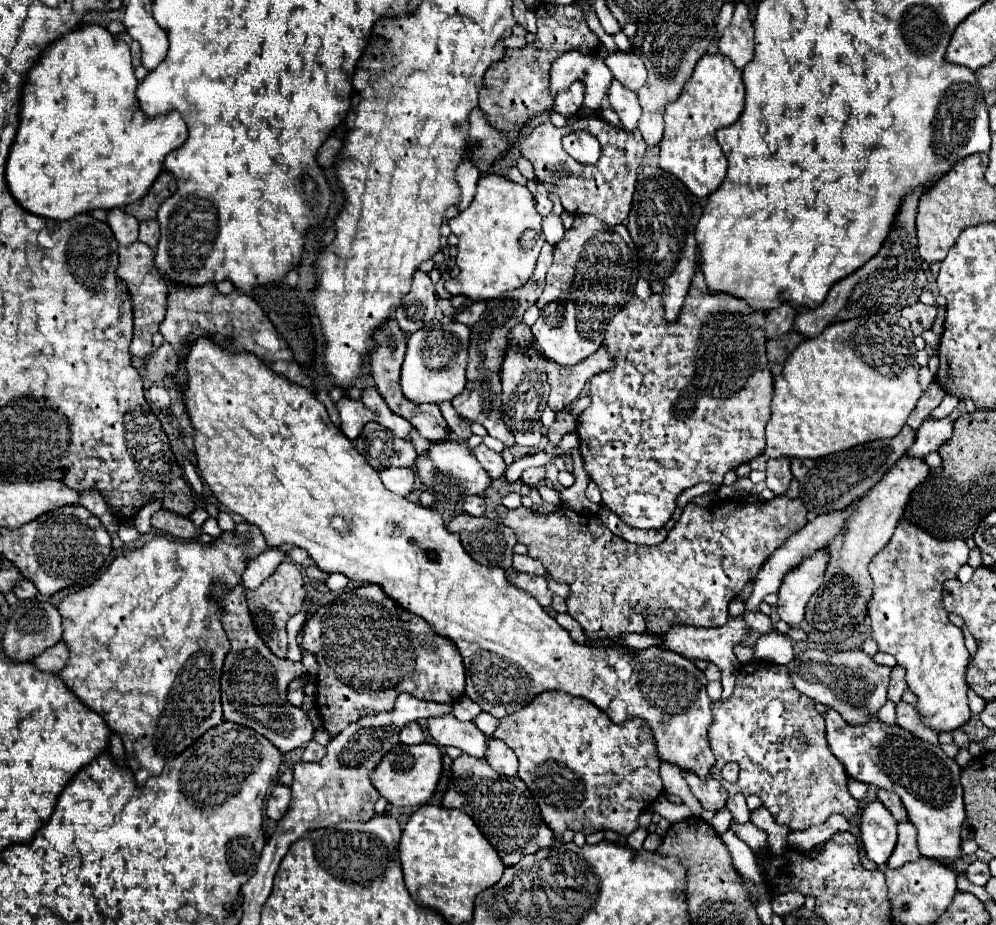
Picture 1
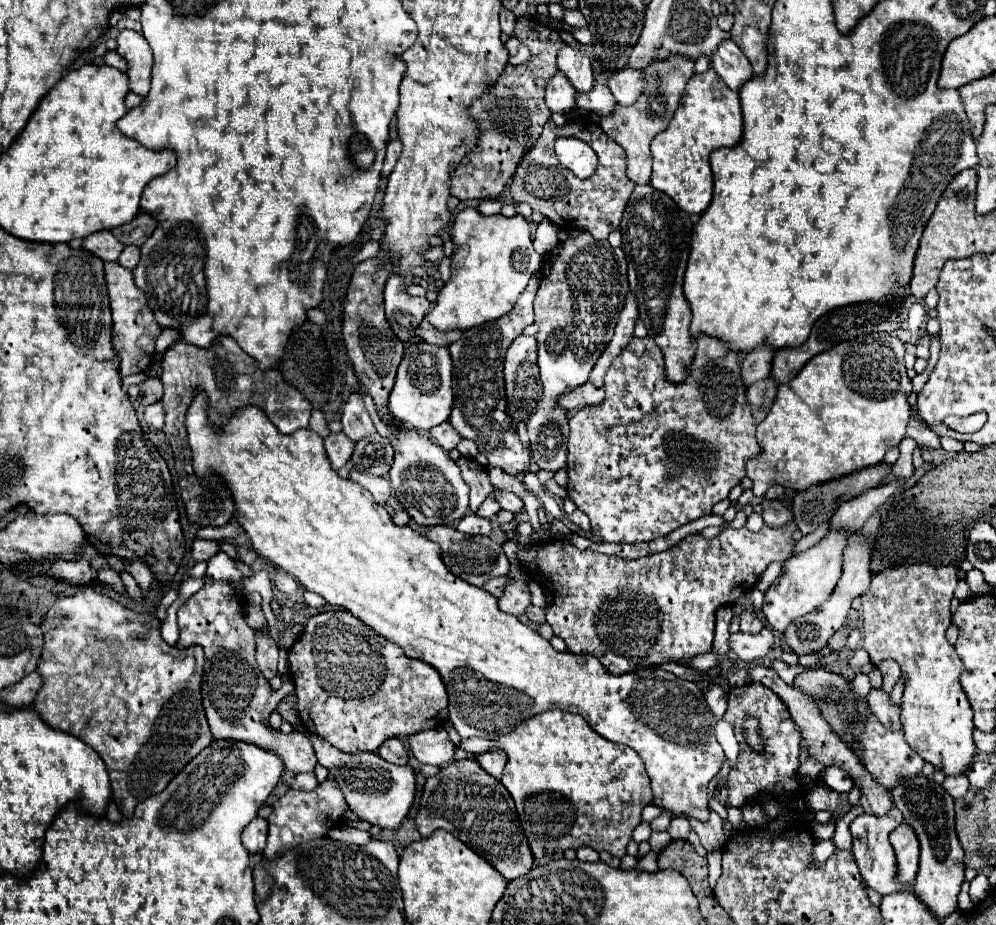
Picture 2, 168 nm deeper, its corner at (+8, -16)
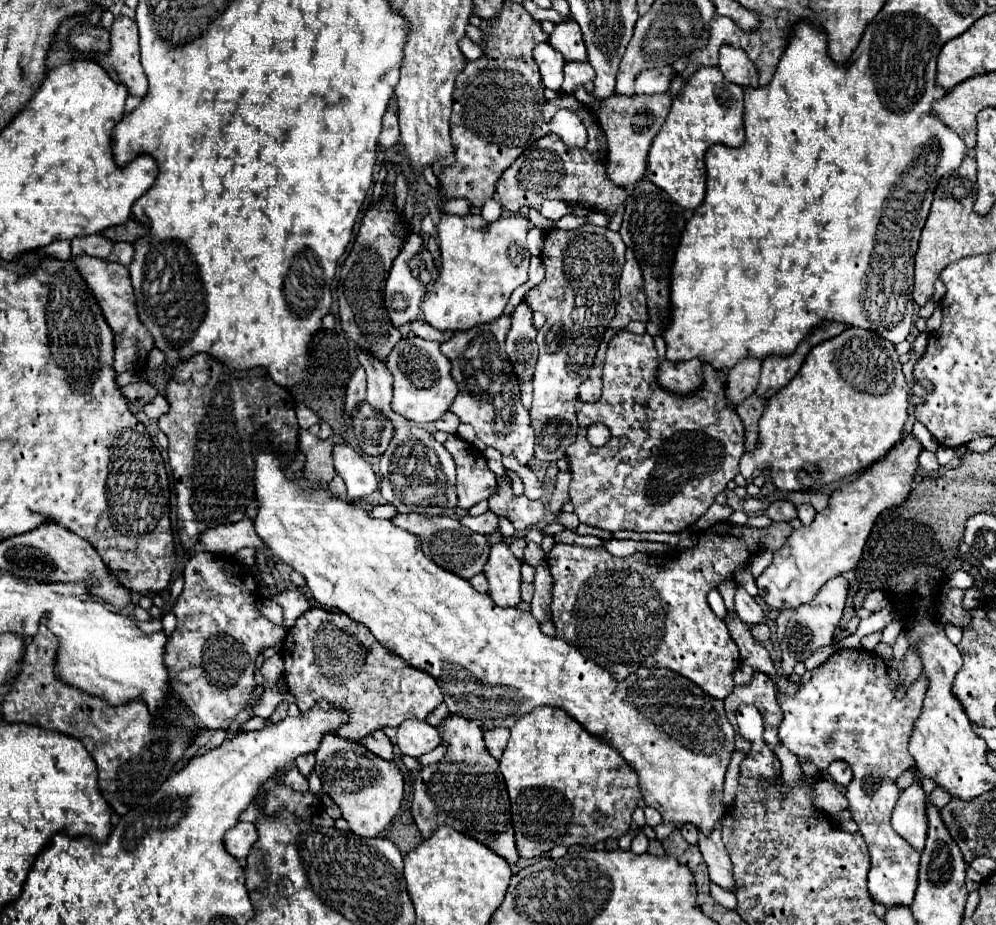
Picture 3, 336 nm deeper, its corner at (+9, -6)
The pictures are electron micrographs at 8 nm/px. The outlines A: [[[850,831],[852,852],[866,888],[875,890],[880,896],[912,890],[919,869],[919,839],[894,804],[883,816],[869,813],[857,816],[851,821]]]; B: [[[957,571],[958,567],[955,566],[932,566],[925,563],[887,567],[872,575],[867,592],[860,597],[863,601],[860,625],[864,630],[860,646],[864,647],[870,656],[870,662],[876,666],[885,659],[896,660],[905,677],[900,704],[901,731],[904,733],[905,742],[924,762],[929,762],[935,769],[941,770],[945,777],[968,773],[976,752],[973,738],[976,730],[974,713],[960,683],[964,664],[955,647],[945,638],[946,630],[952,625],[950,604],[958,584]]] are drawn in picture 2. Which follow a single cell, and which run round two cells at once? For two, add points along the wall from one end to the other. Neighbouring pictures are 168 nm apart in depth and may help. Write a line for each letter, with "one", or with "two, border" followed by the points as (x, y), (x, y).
A: two, border (902, 820), (889, 833), (889, 841), (896, 857), (897, 877), (902, 882), (912, 884)
B: one

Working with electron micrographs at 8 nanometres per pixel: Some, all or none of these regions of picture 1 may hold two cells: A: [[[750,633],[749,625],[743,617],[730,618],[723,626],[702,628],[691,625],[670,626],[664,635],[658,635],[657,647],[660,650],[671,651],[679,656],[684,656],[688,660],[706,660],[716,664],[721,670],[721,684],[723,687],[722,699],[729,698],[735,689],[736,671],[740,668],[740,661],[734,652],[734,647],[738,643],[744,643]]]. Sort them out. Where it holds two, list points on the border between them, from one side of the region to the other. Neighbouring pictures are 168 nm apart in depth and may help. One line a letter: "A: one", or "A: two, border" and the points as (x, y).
A: one

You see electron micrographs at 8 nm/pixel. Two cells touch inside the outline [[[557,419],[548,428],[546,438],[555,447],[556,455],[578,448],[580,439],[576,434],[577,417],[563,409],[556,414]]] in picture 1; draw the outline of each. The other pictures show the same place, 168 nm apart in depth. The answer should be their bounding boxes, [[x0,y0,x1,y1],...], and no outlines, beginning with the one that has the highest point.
[[546,409,577,456],[558,431,580,452]]

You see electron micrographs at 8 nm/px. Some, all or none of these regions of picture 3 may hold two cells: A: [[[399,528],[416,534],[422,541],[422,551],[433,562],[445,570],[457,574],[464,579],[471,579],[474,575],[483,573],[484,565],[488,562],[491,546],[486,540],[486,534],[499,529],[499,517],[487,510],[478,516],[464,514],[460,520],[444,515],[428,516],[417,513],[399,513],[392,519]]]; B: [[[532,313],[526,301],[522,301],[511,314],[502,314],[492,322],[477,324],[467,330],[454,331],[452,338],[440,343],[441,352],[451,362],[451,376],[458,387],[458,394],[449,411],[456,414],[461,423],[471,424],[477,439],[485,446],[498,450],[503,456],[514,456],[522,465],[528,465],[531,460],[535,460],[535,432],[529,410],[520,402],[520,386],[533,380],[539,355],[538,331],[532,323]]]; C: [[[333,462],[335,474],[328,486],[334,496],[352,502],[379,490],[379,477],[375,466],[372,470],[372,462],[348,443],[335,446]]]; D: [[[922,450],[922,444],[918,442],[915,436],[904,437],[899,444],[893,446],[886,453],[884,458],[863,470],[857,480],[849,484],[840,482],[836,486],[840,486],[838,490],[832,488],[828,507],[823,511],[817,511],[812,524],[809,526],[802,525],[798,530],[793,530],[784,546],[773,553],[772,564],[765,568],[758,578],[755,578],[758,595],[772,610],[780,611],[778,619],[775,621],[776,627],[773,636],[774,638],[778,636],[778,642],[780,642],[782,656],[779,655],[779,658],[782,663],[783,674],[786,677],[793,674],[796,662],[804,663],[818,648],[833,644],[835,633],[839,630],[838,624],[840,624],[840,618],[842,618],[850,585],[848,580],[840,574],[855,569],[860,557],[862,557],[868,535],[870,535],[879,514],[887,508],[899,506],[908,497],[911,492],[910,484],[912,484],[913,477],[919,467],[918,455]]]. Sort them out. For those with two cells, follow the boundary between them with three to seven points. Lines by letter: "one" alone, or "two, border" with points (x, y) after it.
A: two, border (459, 520), (461, 524), (469, 529), (485, 535)
B: two, border (511, 314), (509, 329), (505, 335), (504, 349), (519, 386)
C: two, border (335, 473), (341, 477), (346, 488), (346, 494), (353, 500)
D: two, border (839, 575), (832, 577), (810, 601), (780, 612)

